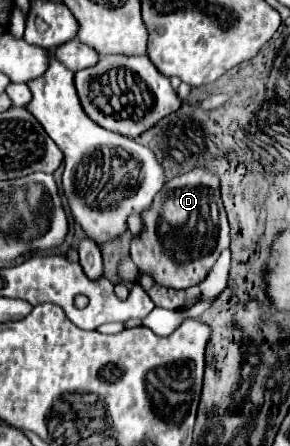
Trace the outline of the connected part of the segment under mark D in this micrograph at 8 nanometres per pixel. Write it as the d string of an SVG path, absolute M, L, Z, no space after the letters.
M191 170L183 176L167 180L163 190L155 196L151 208L141 214L145 230L139 238L131 242L131 258L139 272L149 274L157 284L167 288L191 288L201 284L207 278L211 264L219 258L219 254L229 248L229 224L225 216L225 208L219 196L219 178L205 170Z

